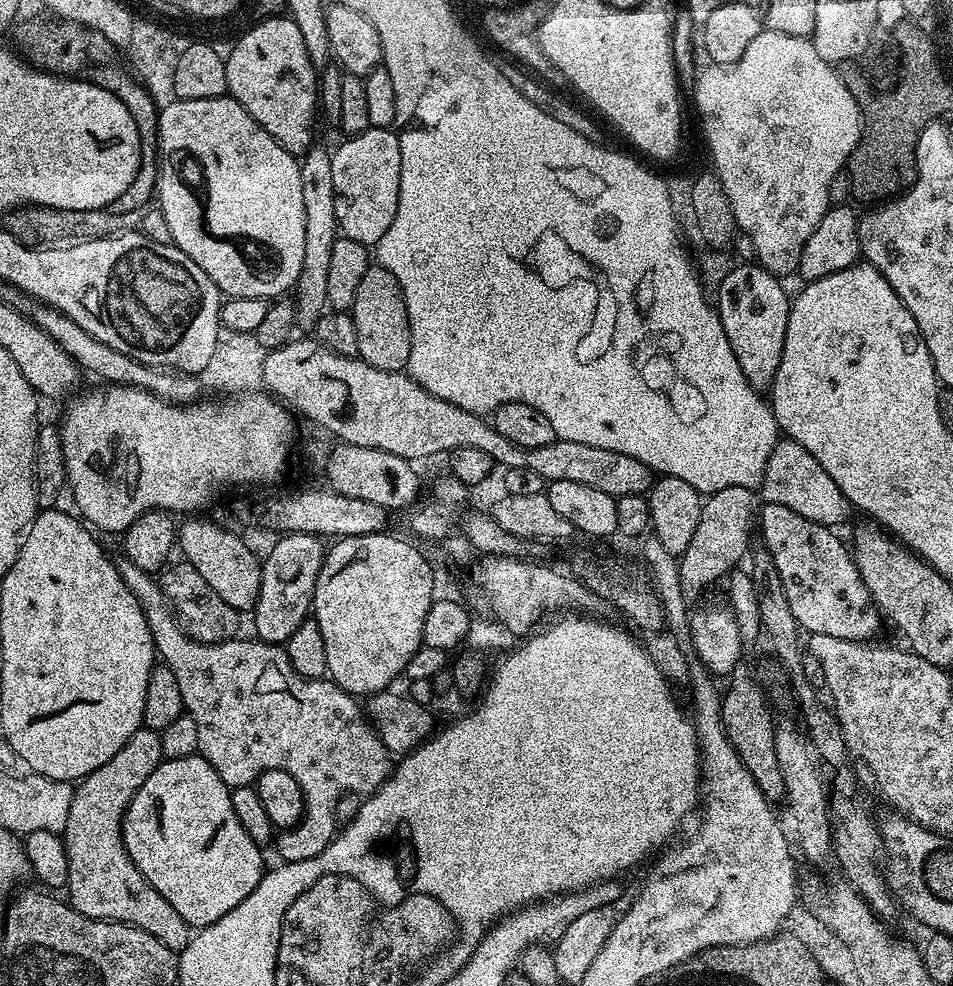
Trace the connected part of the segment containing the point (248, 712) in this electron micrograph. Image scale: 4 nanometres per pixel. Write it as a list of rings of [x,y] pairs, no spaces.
[[[125,558],[119,561],[118,567],[121,578],[126,586],[130,586],[146,614],[159,659],[174,670],[178,690],[182,690],[185,713],[198,722],[198,746],[204,759],[214,766],[218,778],[222,778],[229,789],[255,785],[265,770],[286,770],[286,774],[294,774],[298,786],[302,786],[304,818],[297,827],[281,831],[275,837],[274,849],[284,862],[302,862],[317,856],[332,841],[337,827],[336,807],[340,793],[377,792],[394,767],[393,761],[388,761],[388,747],[373,730],[361,701],[332,683],[331,679],[302,678],[298,670],[290,666],[287,651],[281,645],[266,644],[259,638],[233,638],[220,644],[199,644],[192,637],[185,636],[183,628],[176,623],[168,599],[160,589],[160,581],[153,573],[138,570],[138,566]]]

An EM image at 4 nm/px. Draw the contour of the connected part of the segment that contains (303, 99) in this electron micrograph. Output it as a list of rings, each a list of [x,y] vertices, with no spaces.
[[[278,15],[261,19],[259,22],[261,24],[254,25],[253,28],[233,46],[232,53],[227,53],[224,61],[224,65],[226,66],[226,82],[228,83],[227,95],[238,101],[239,104],[241,104],[254,118],[254,122],[261,124],[286,151],[291,152],[293,156],[300,158],[303,157],[304,153],[307,152],[314,143],[312,127],[316,124],[316,116],[318,120],[318,72],[317,69],[313,68],[312,63],[310,62],[310,54],[306,54],[306,45],[302,42],[302,33],[298,31],[298,26],[291,18],[285,18],[283,15]]]

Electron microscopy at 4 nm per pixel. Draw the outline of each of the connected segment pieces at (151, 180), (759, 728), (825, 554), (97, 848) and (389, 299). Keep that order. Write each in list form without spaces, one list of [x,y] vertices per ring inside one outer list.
[[[109,62],[93,67],[90,72],[90,79],[93,84],[102,86],[106,90],[110,90],[110,86],[112,86],[114,95],[123,102],[126,110],[130,110],[130,114],[138,126],[138,134],[140,135],[140,169],[134,178],[134,182],[130,182],[128,189],[122,194],[118,194],[118,198],[110,206],[113,212],[131,212],[136,214],[145,206],[151,205],[158,192],[160,108],[157,107],[154,98],[151,97],[144,84],[131,71],[128,71],[129,73],[123,72],[122,69],[115,68],[114,65],[115,63]]]
[[[746,662],[737,664],[728,680],[728,690],[721,697],[720,713],[728,740],[734,746],[736,753],[742,758],[743,765],[750,770],[751,776],[758,783],[763,796],[769,803],[776,804],[785,797],[784,778],[778,766],[775,752],[775,717],[768,706],[766,696],[752,673],[752,668]]]
[[[765,503],[758,512],[758,532],[764,535],[762,544],[768,549],[770,558],[774,558],[774,566],[782,578],[782,590],[786,590],[786,602],[790,602],[790,610],[794,610],[794,618],[805,633],[830,634],[830,638],[861,642],[875,637],[872,635],[880,628],[881,613],[858,574],[849,545],[845,541],[843,544],[831,527],[807,521],[802,514],[796,514],[786,506]]]
[[[141,727],[98,770],[94,770],[75,785],[70,804],[70,818],[66,818],[66,826],[62,833],[66,858],[68,859],[67,903],[71,904],[78,914],[86,914],[95,920],[116,920],[119,924],[132,924],[136,928],[154,934],[162,942],[162,946],[170,946],[177,954],[192,941],[193,929],[146,882],[146,878],[134,866],[130,854],[124,845],[124,815],[138,790],[142,790],[142,782],[158,770],[164,760],[162,738],[154,728]]]
[[[379,266],[368,267],[358,285],[358,295],[354,298],[350,315],[354,327],[358,329],[359,359],[387,372],[407,369],[410,362],[410,322],[402,286],[398,286],[398,278],[394,278],[390,270]]]

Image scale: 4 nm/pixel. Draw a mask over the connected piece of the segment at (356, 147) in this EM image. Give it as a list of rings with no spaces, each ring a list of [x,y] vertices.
[[[369,126],[364,132],[342,139],[337,148],[331,149],[332,173],[334,174],[334,214],[336,227],[346,238],[374,246],[390,230],[394,214],[398,214],[398,190],[402,178],[402,150],[399,135],[392,128]]]

